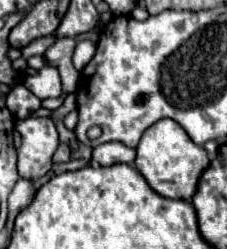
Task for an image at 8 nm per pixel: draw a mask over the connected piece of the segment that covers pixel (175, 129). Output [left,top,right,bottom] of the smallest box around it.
[135,118,211,200]

